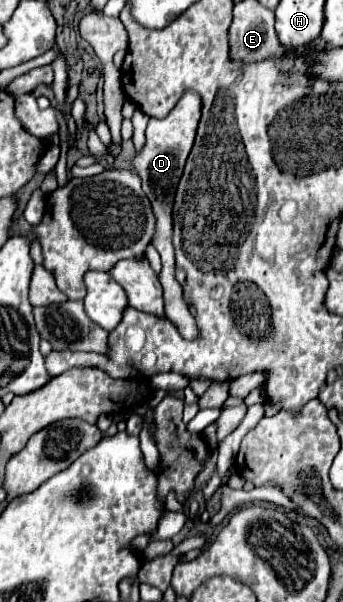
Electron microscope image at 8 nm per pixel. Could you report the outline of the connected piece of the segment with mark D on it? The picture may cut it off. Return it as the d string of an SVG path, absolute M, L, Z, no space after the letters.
M186 92L166 118L150 118L148 128L146 128L146 144L132 158L132 166L136 168L138 176L142 178L142 190L148 196L154 216L156 216L156 230L154 230L152 244L162 256L160 282L162 282L164 296L166 296L166 314L170 314L170 320L180 328L180 332L186 338L194 338L198 334L198 328L196 328L196 322L182 300L182 288L176 280L174 246L172 246L172 204L174 204L176 186L182 176L186 158L188 158L192 144L194 144L194 136L196 136L196 128L198 128L198 120L200 120L200 106L202 106L200 96L196 92Z

